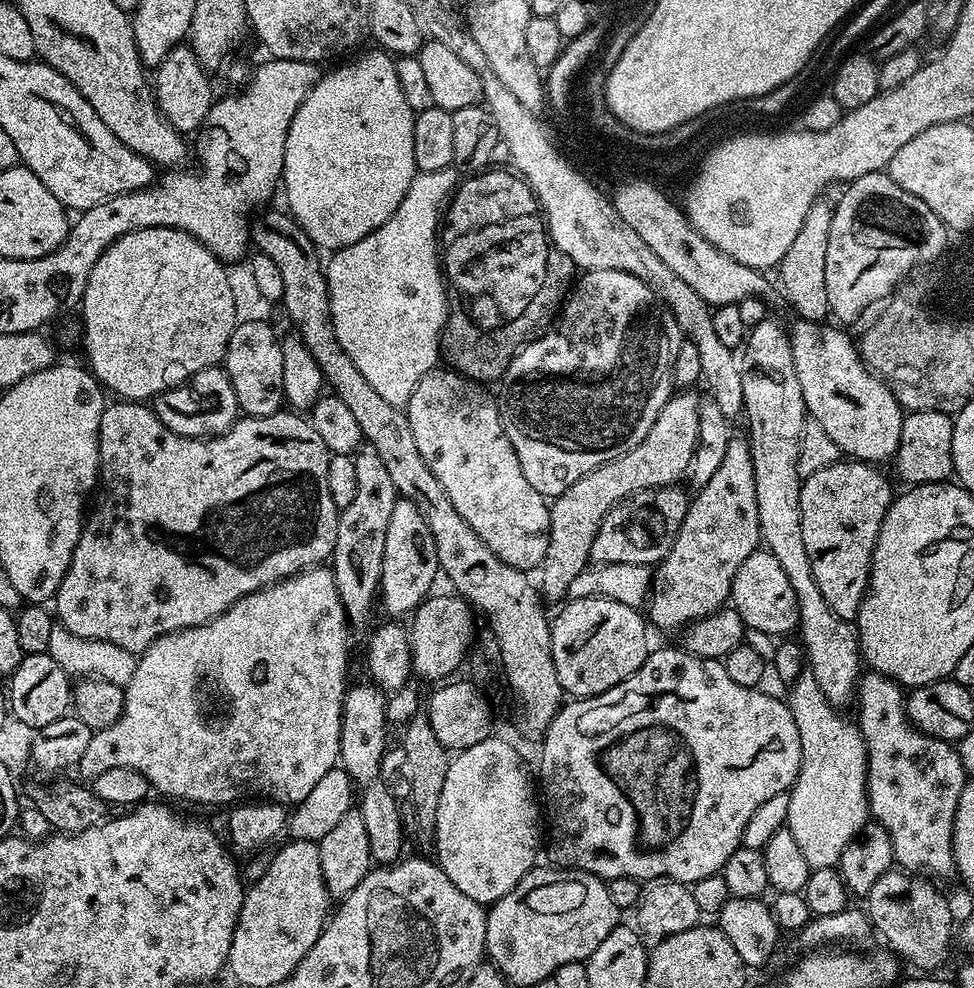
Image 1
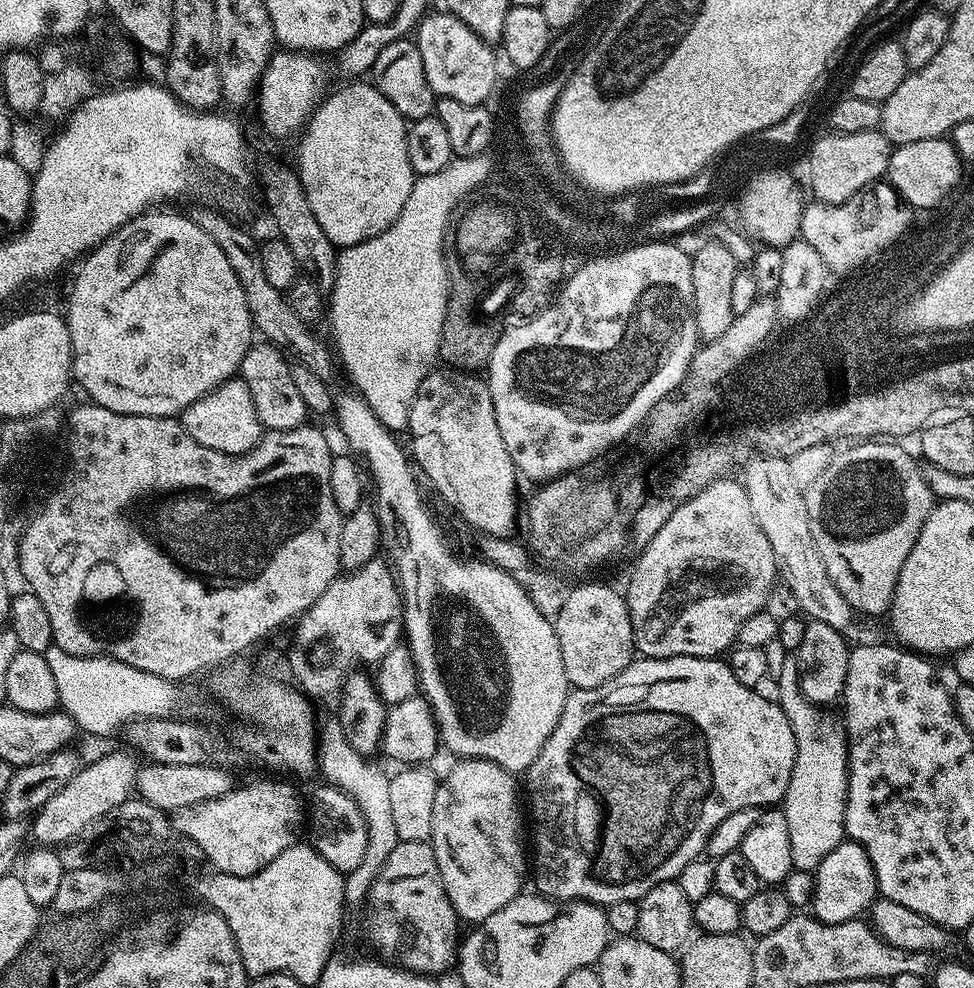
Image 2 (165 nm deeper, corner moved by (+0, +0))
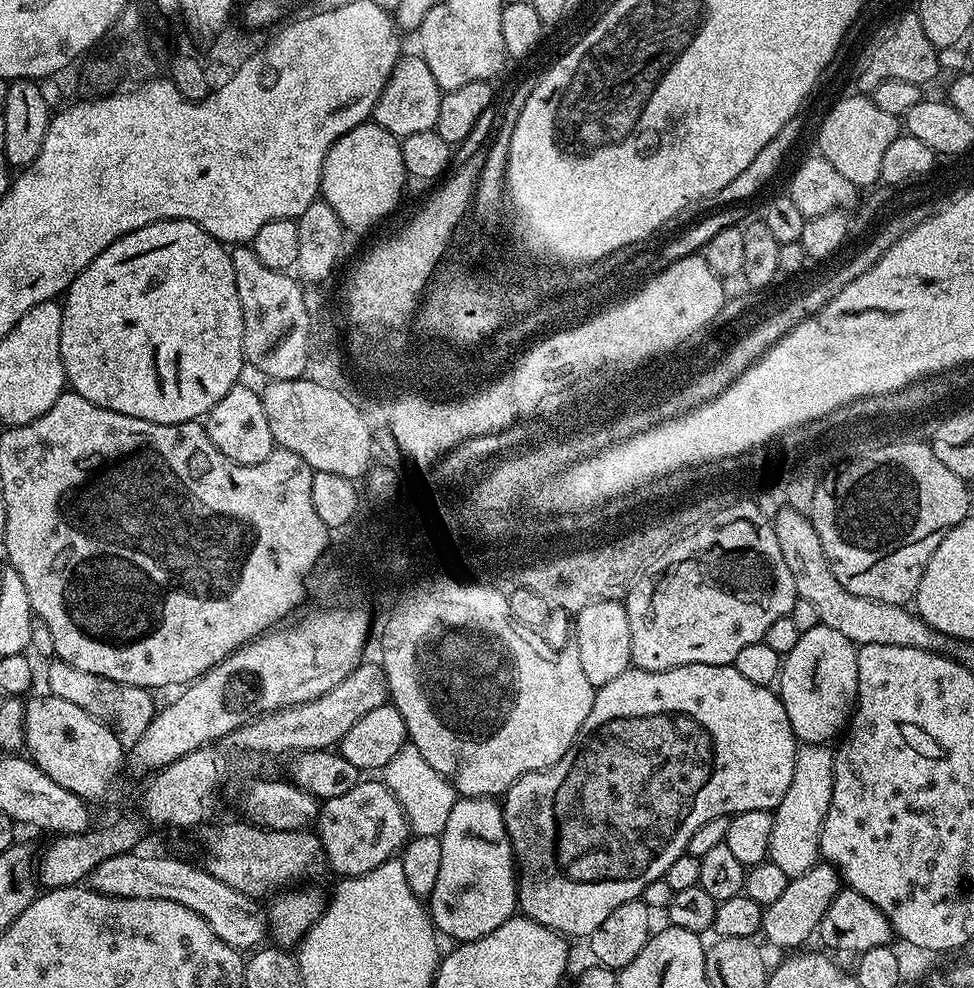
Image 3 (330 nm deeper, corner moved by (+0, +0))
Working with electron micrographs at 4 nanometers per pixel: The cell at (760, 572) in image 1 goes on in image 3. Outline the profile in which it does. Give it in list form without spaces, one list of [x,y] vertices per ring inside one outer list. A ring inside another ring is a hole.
[[[818,623],[809,632],[801,634],[794,650],[790,650],[783,657],[778,695],[784,703],[786,718],[790,718],[790,726],[800,744],[828,744],[847,729],[858,694],[857,651],[857,645],[838,634],[838,630],[830,630],[830,626]]]

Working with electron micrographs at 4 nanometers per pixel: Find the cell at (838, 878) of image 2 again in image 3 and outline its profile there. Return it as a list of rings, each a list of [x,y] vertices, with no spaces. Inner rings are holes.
[[[817,862],[813,868],[806,870],[806,874],[791,877],[785,892],[764,908],[762,936],[776,948],[799,949],[796,948],[799,944],[804,944],[811,936],[813,939],[817,935],[826,910],[830,910],[841,887],[840,873],[827,862]]]

